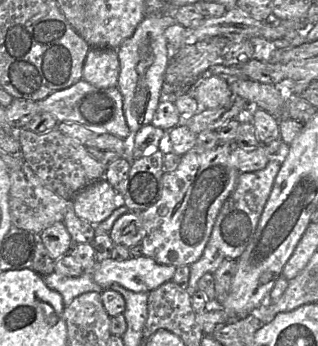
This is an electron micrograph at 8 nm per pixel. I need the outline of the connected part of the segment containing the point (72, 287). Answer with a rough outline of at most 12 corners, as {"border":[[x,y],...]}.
{"border":[[55,271],[44,277],[67,307],[86,292],[104,289],[90,272],[66,277]]}

